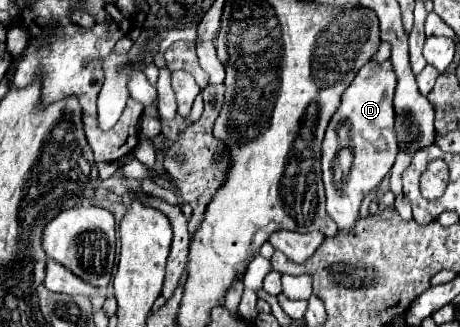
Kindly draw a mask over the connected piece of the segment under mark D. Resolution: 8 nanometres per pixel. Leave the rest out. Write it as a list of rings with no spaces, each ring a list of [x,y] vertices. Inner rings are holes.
[[[369,61],[359,69],[353,83],[345,89],[345,93],[341,95],[341,105],[329,121],[323,139],[321,169],[323,169],[323,183],[327,193],[327,211],[339,229],[351,229],[355,225],[363,197],[383,181],[383,177],[389,173],[399,153],[395,139],[395,111],[393,111],[395,83],[397,79],[395,73],[391,71],[389,61],[385,63]],[[341,125],[349,129],[349,137],[339,135]],[[341,141],[349,141],[349,149],[353,153],[353,165],[349,169],[349,175],[337,181],[333,175],[333,163],[337,157],[337,149],[341,147]]]

